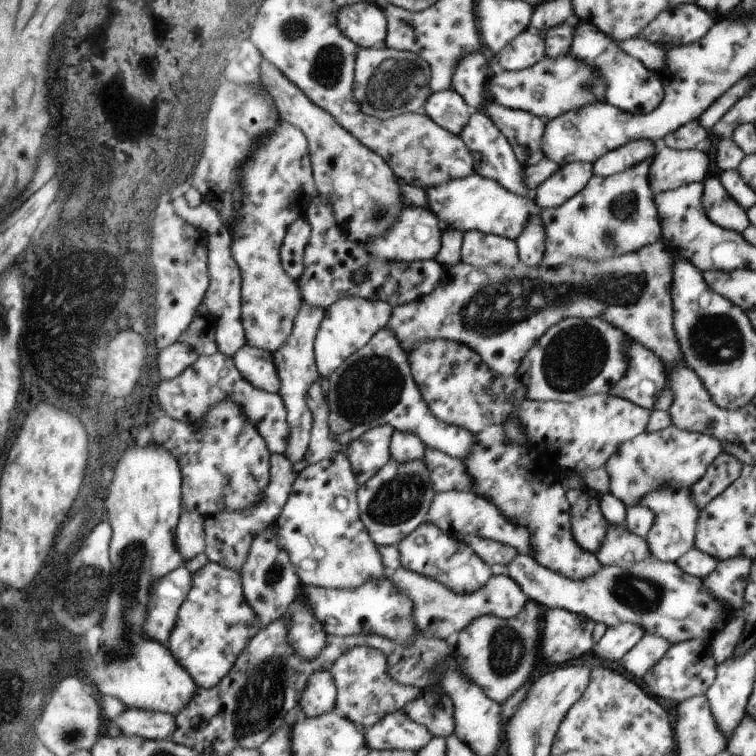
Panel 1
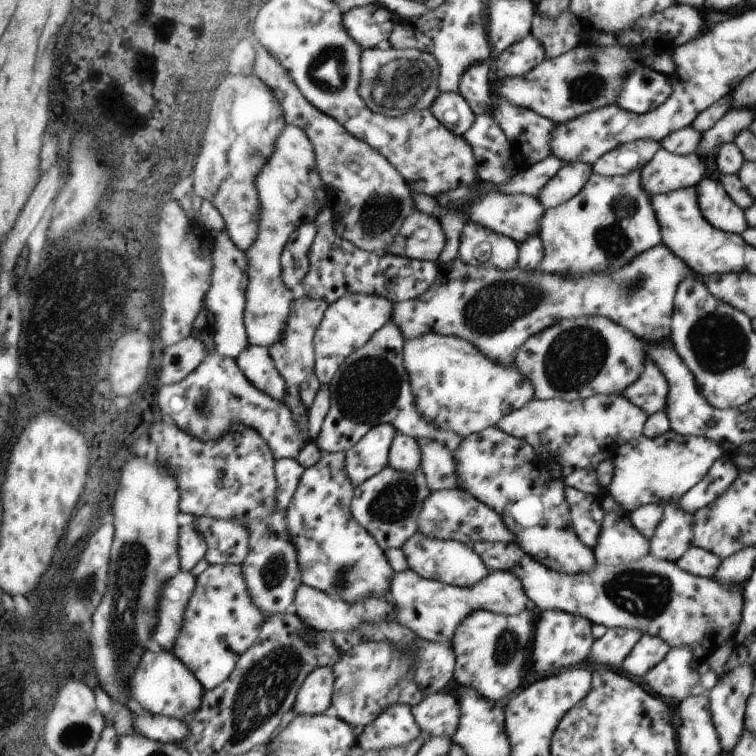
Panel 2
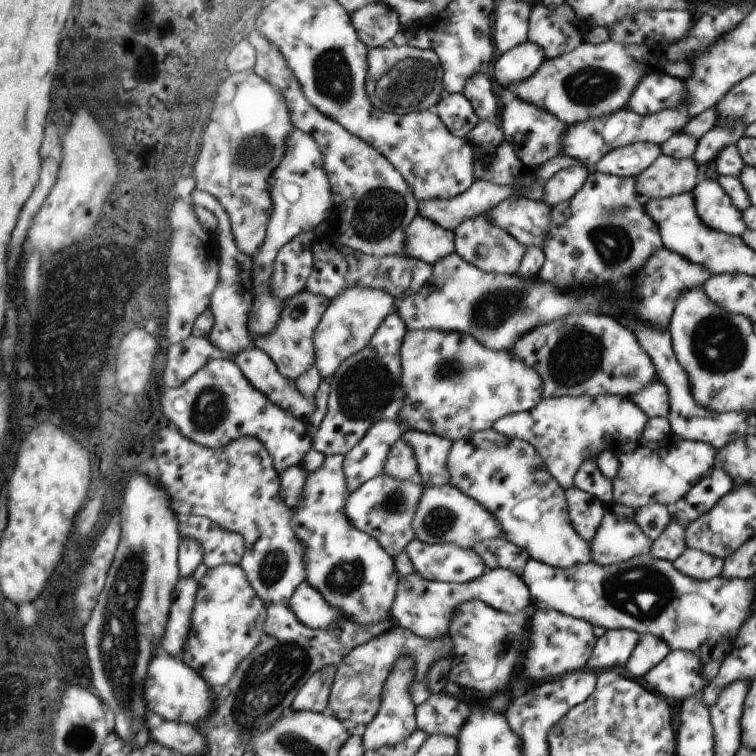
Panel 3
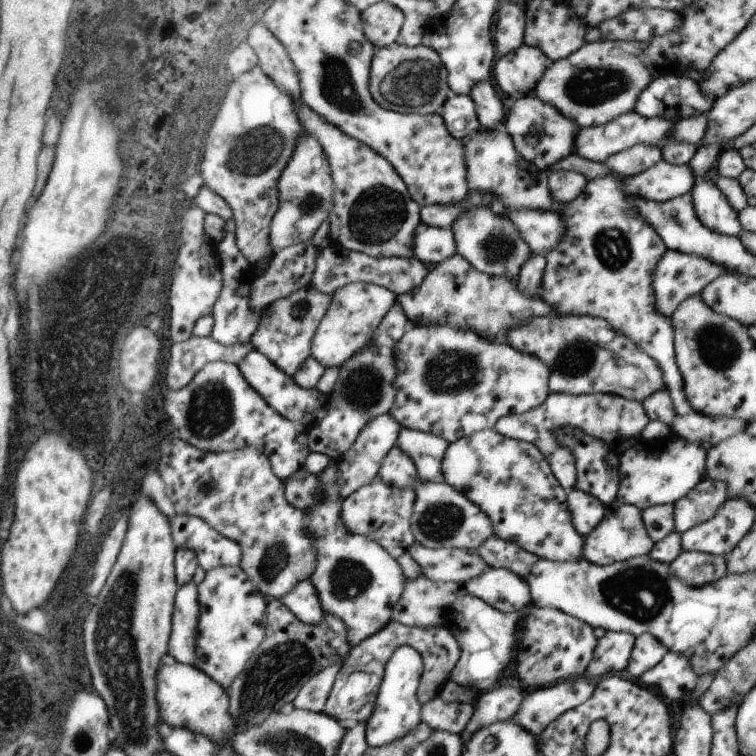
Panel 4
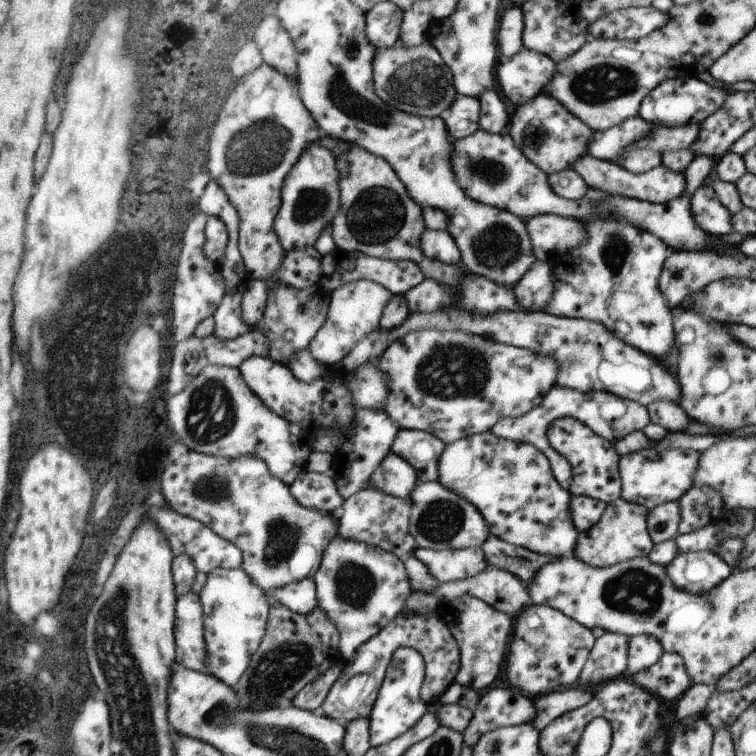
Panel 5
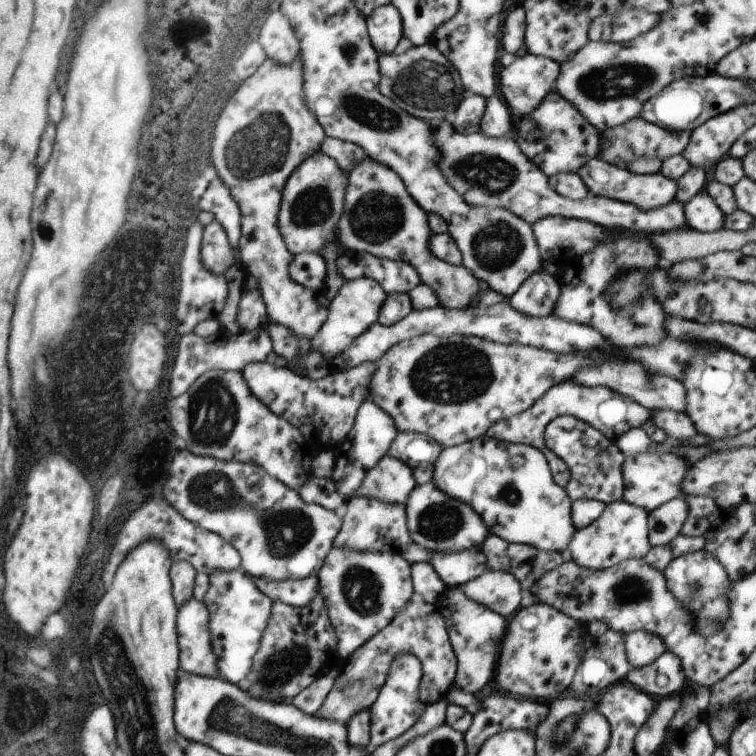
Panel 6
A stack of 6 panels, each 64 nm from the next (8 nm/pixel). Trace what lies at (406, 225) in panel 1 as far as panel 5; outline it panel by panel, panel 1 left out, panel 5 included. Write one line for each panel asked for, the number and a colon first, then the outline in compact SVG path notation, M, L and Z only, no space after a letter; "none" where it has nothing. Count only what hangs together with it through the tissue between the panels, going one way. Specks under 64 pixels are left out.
2: M415 210L401 222L399 232L393 238L393 244L389 244L385 254L409 260L437 262L443 248L445 248L445 232L439 220L431 214Z
3: M415 216L403 232L407 234L403 254L409 258L423 260L433 266L437 260L455 252L455 234L423 216Z
4: M417 222L413 228L413 258L423 262L425 266L441 264L441 260L449 260L455 252L455 234L453 230L443 230L437 226L427 226L425 222Z
5: M421 230L419 248L421 256L425 256L425 260L429 258L431 262L437 260L441 264L453 264L459 260L459 250L451 242L451 236L441 230Z

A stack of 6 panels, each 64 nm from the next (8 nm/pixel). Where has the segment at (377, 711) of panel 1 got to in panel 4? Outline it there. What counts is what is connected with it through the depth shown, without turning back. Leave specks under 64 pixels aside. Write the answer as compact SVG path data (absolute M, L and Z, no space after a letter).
M389 622L381 632L369 636L357 646L351 646L349 656L339 664L341 668L337 672L337 678L335 678L335 684L323 714L335 720L343 720L347 724L367 724L375 712L375 704L379 702L379 690L383 684L383 672L387 668L387 662L399 648L413 648L417 652L421 660L421 674L417 682L417 702L429 704L429 700L433 700L433 696L439 694L439 688L453 674L453 666L459 658L457 638L453 638L445 626L421 630L421 628L405 628L403 624Z

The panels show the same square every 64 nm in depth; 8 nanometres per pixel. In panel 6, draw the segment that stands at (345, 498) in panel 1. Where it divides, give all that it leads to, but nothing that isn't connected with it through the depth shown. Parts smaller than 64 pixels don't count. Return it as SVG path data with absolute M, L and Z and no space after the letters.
M333 546L329 556L325 556L321 572L317 572L315 594L321 598L321 604L329 614L329 622L337 630L337 654L343 664L349 656L355 656L365 644L369 644L377 632L389 628L401 610L405 610L415 598L409 562L405 562L401 554L357 550L347 546Z

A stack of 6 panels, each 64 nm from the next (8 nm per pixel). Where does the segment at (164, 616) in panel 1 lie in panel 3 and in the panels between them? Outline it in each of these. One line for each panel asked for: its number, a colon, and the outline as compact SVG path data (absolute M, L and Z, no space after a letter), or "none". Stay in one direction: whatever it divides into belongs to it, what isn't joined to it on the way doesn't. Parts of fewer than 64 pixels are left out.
2: M179 570L173 580L165 582L161 590L161 604L159 604L159 622L153 632L153 644L163 650L173 650L177 632L181 632L181 622L185 614L185 606L189 596L195 590L195 576L191 572Z
3: M193 576L177 580L177 588L173 594L173 608L169 614L169 624L167 624L165 636L161 638L161 652L167 652L171 656L181 656L181 650L185 648L185 640L187 640L189 628L191 628L189 616L193 612L193 602L195 602L197 590L199 590L199 584Z

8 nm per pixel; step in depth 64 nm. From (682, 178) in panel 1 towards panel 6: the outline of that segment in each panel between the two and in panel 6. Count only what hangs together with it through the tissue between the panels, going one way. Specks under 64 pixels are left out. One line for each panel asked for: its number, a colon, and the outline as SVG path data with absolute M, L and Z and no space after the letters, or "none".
2: M659 148L643 166L641 184L649 196L663 196L681 188L697 186L703 178L703 160L697 154L677 156Z
3: M659 154L653 164L637 176L637 192L641 192L645 200L661 200L693 192L695 182L699 182L695 158L677 160Z
4: M659 158L653 166L643 170L633 178L623 178L625 188L633 194L633 198L645 202L665 202L677 196L685 196L693 192L693 166L689 164L673 164L665 158Z
5: M579 156L573 160L569 170L579 174L587 188L593 186L593 188L611 192L613 196L633 198L633 200L641 200L641 202L649 202L649 204L671 204L673 200L677 200L679 196L683 196L689 190L687 174L679 172L679 170L671 170L669 166L663 166L663 164L647 170L645 174L635 176L635 174L629 174L627 170L623 170L611 162L601 162L601 160L589 158L589 156Z
6: M599 156L585 160L583 166L577 168L577 174L581 176L585 188L591 190L593 194L615 198L615 200L621 200L621 202L629 202L629 204L635 204L641 210L661 208L663 204L673 204L673 200L677 200L679 188L681 188L679 180L667 178L665 174L661 174L661 170L637 176L637 174L627 172L623 166L617 166L617 164L611 166L609 162L603 162Z

